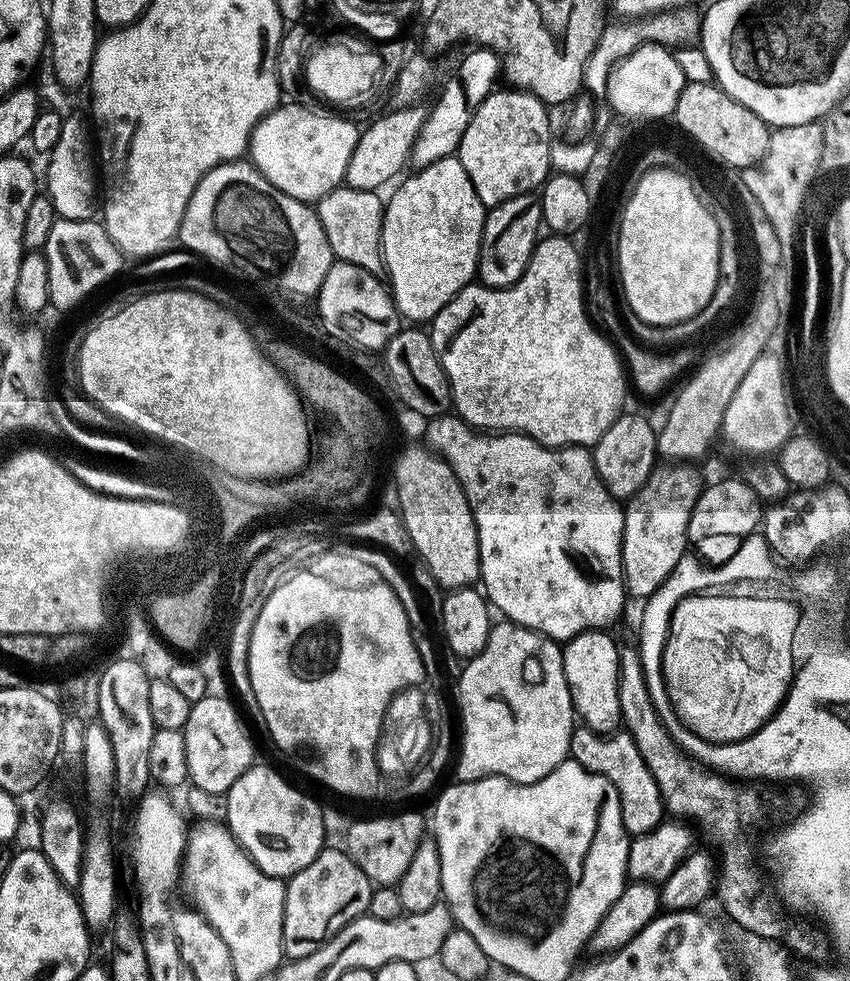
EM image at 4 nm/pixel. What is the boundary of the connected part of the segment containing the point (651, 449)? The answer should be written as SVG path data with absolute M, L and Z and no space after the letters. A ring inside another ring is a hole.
M622 414L602 434L602 438L594 445L594 459L596 461L596 472L600 481L606 486L606 490L615 496L617 500L624 502L636 495L636 491L647 482L648 476L658 464L658 453L656 451L657 429L644 416L628 416Z

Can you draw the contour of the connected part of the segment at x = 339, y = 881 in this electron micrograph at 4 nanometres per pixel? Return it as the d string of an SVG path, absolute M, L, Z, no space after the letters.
M325 846L302 870L298 870L287 881L284 890L284 939L285 957L297 960L309 956L314 950L334 938L338 930L345 928L351 920L365 915L374 891L367 874L339 847Z

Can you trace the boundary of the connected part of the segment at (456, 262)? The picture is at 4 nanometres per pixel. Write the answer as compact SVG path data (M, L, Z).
M459 155L447 156L413 173L395 185L392 197L384 204L384 228L380 232L382 264L388 267L388 276L392 279L390 295L397 313L408 322L430 322L466 285L473 283L477 275L486 209Z

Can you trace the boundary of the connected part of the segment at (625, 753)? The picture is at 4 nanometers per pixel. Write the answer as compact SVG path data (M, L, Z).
M576 726L572 729L568 750L571 759L577 760L586 771L606 778L614 790L618 790L622 826L629 837L646 834L665 819L666 809L664 799L658 794L658 782L654 782L650 770L646 770L646 762L642 762L642 754L638 754L638 746L634 746L634 738L629 732L613 730L605 734L587 726Z

